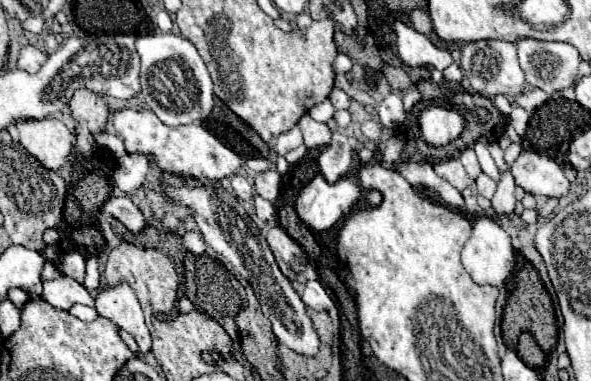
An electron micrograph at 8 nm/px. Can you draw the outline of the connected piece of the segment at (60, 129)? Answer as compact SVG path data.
M54 118L18 122L20 144L48 170L60 170L72 154L70 130Z

